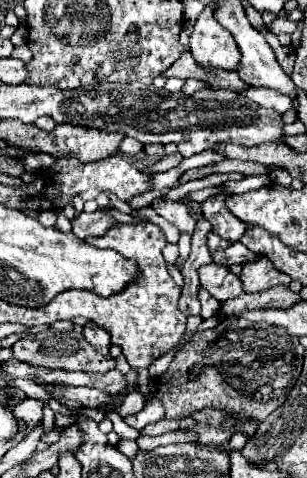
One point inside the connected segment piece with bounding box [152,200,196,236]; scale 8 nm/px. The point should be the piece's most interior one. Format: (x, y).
(176, 213)

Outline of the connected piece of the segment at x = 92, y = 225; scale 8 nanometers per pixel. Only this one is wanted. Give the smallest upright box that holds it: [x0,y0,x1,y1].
[72,212,116,238]

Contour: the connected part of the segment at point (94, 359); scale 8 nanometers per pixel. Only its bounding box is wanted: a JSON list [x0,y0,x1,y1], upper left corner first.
[12,330,114,372]

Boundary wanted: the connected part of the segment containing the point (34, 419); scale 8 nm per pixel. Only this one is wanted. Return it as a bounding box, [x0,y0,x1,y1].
[14,398,48,428]

